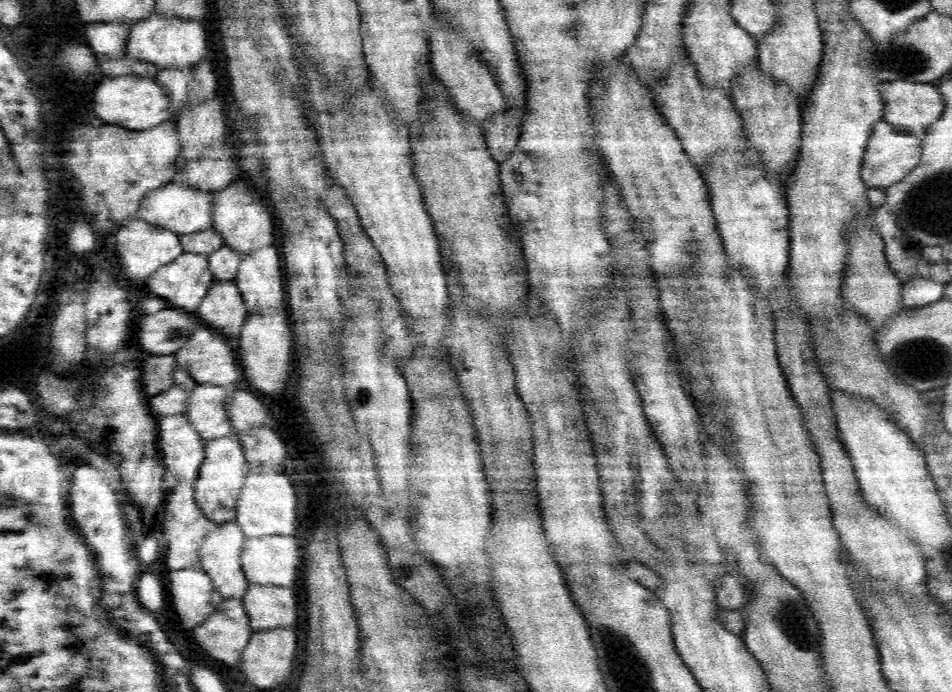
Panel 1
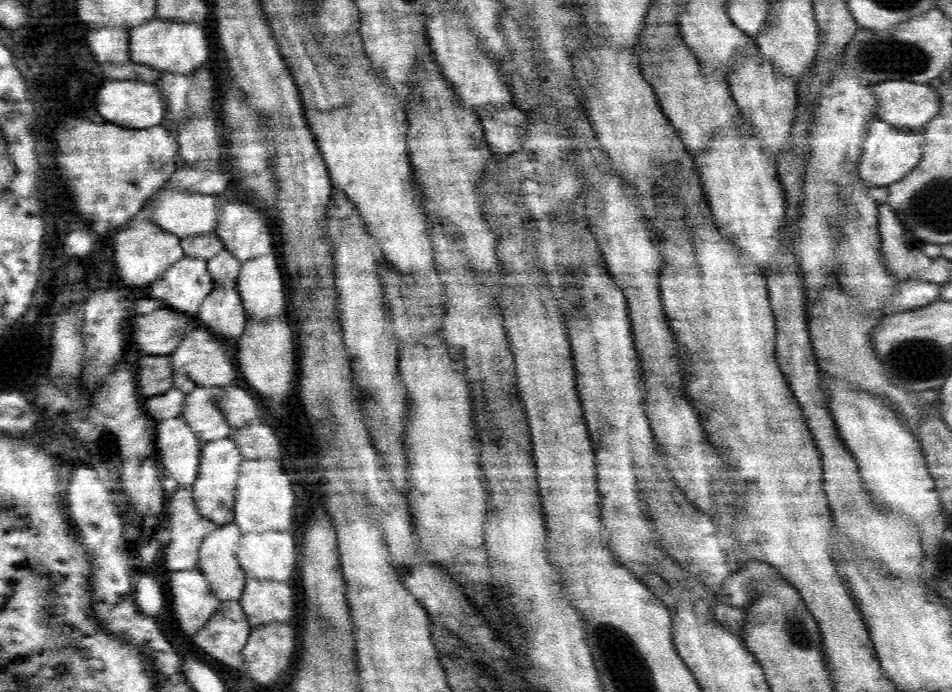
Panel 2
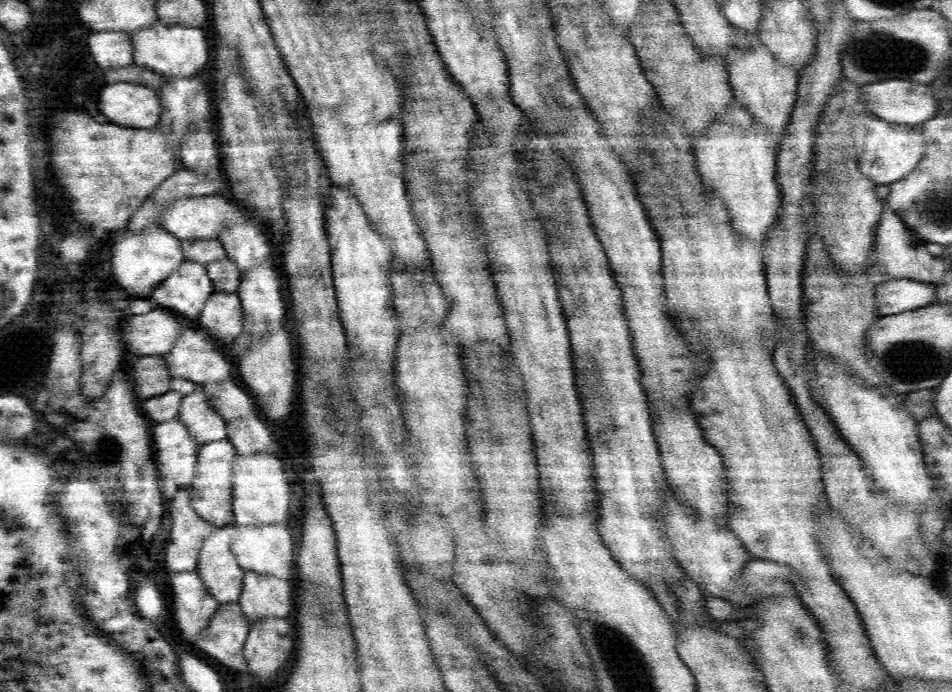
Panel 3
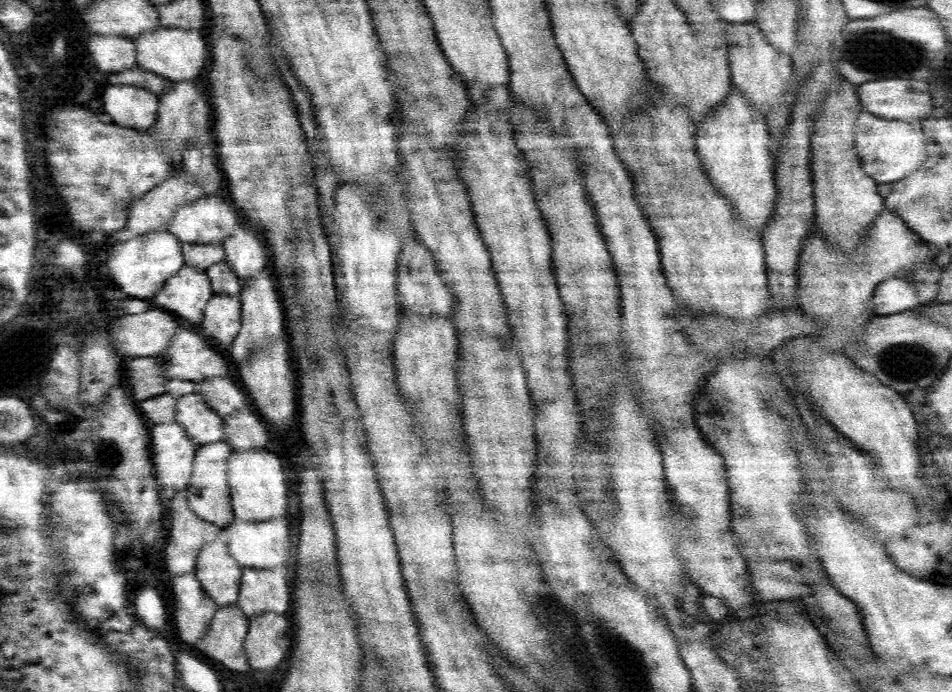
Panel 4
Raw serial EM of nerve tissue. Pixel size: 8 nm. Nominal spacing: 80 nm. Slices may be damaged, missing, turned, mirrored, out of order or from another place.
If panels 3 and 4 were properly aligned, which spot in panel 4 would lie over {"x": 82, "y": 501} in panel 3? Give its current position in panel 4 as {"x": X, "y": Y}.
{"x": 82, "y": 501}

